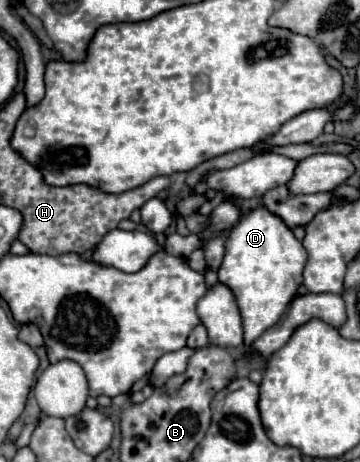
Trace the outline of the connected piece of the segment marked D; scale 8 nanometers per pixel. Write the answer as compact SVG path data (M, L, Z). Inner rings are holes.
M256 208L246 214L228 234L226 256L218 270L218 278L228 286L238 302L244 328L244 346L252 342L270 326L274 326L302 284L302 270L306 266L306 250L296 240L292 230L266 208Z

